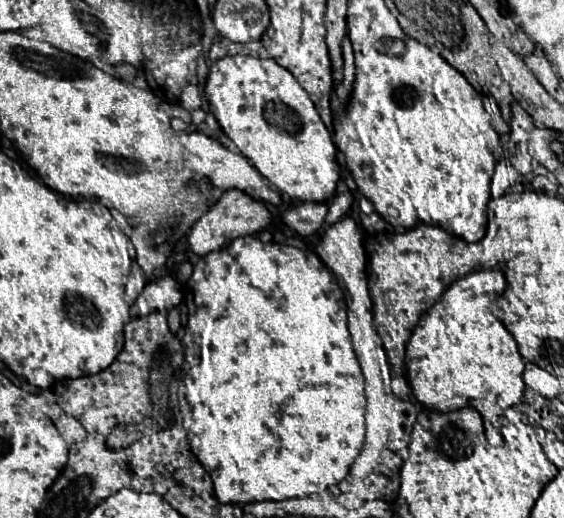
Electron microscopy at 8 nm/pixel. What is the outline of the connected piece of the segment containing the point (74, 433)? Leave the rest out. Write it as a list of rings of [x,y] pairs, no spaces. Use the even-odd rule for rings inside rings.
[[[62,414],[58,420],[56,420],[56,426],[60,430],[60,434],[64,436],[66,442],[74,444],[74,442],[82,442],[86,438],[86,430],[82,428],[82,424],[74,418],[74,416],[68,416],[68,414]]]

